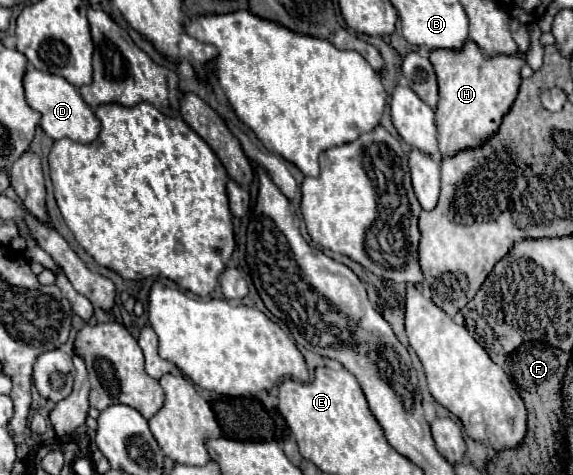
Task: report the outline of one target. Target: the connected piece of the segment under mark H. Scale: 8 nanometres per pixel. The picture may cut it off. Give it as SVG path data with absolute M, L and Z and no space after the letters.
M470 39L462 51L430 51L430 61L438 75L440 87L436 123L442 157L450 157L464 147L484 143L498 131L502 117L512 107L522 81L520 69L526 61L522 55L498 55L498 59L486 59L486 55L482 55Z

